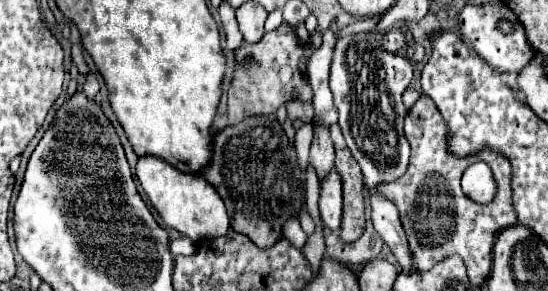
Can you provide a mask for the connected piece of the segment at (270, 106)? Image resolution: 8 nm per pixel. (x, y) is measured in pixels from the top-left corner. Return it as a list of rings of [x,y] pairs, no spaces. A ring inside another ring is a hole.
[[[282,24],[274,32],[264,34],[264,38],[258,44],[244,44],[240,50],[236,50],[236,70],[234,80],[228,88],[228,122],[236,124],[252,114],[270,116],[282,106],[292,90],[298,90],[300,100],[312,100],[312,88],[304,82],[304,78],[298,72],[298,60],[308,52],[316,52],[322,44],[322,38],[318,32],[312,36],[312,44],[300,46],[298,38],[292,36],[290,26]]]

